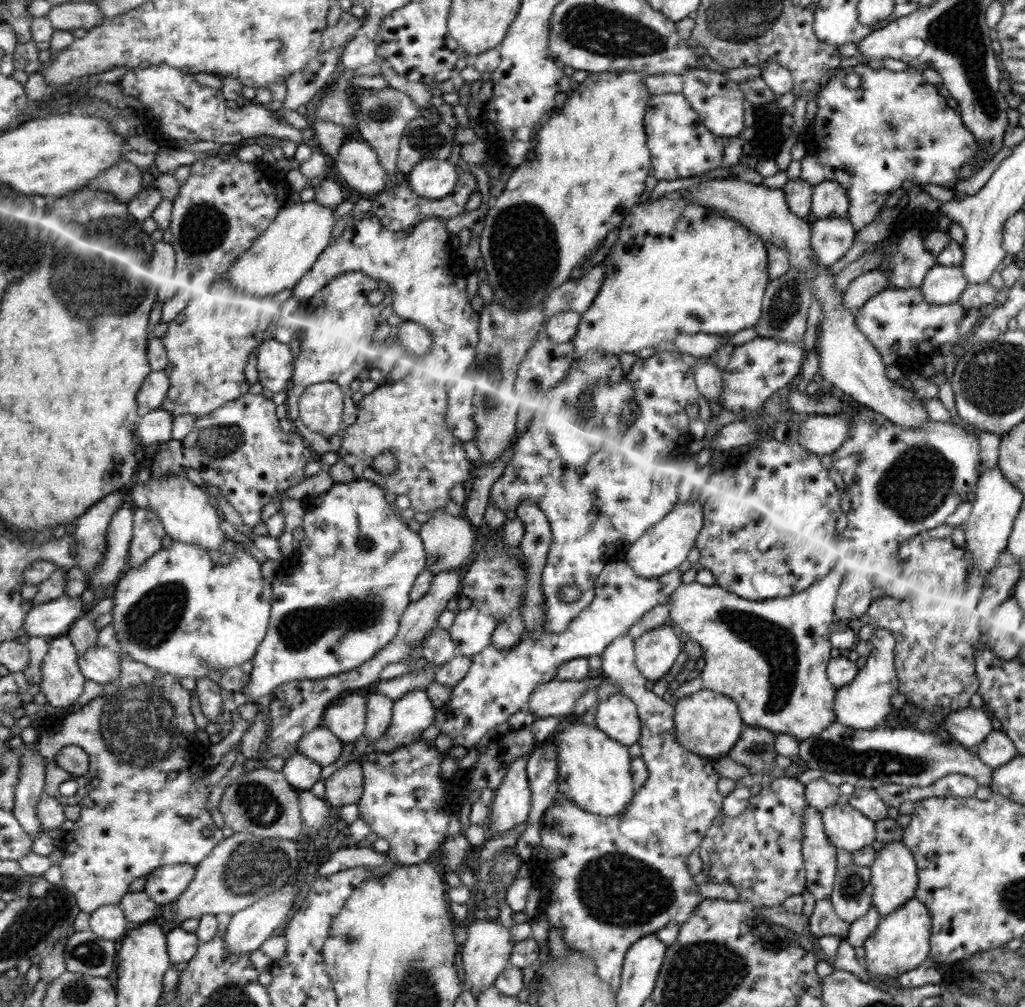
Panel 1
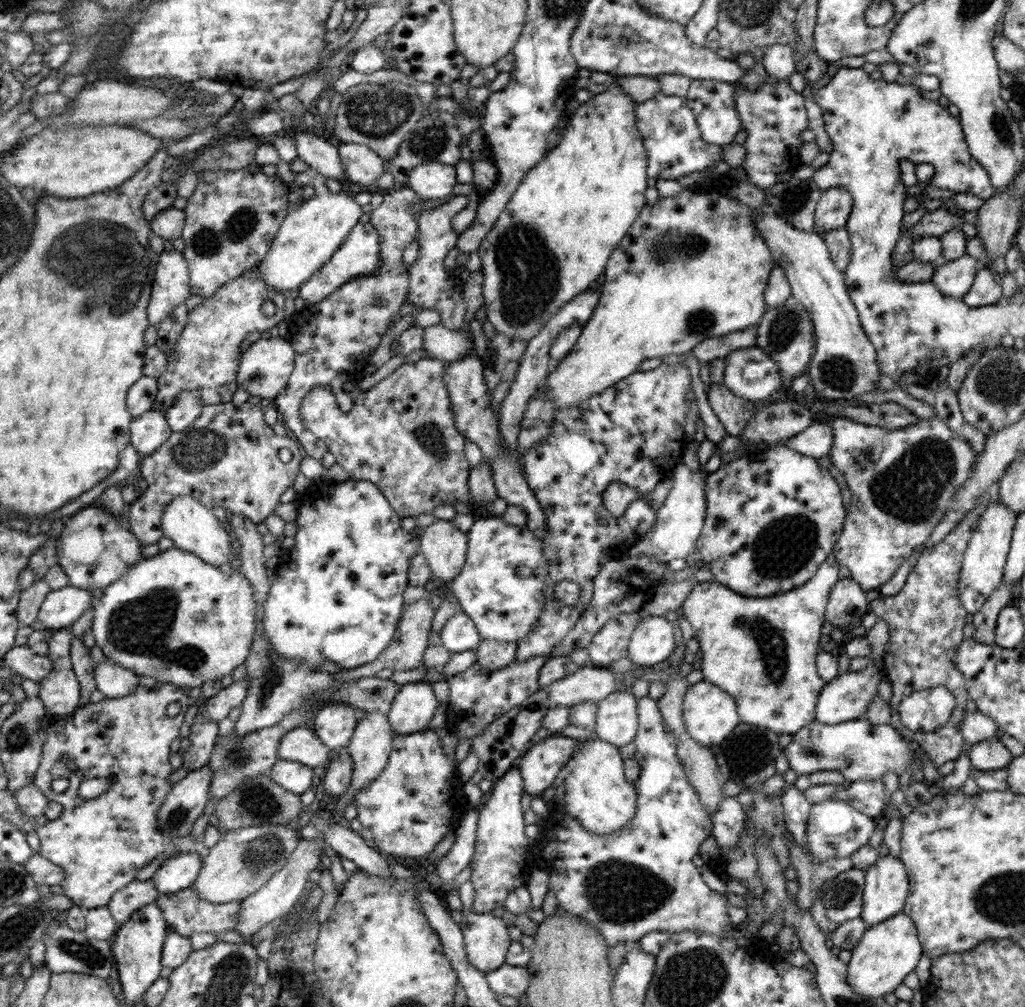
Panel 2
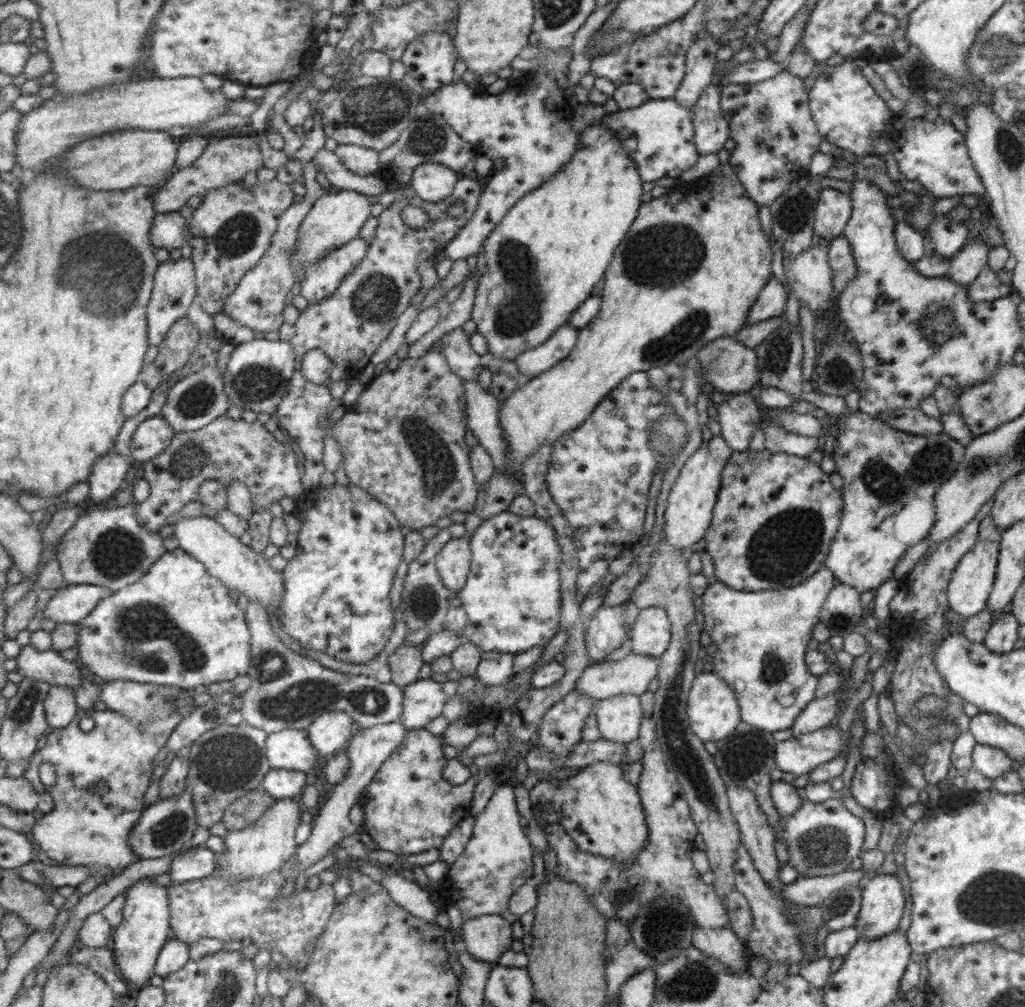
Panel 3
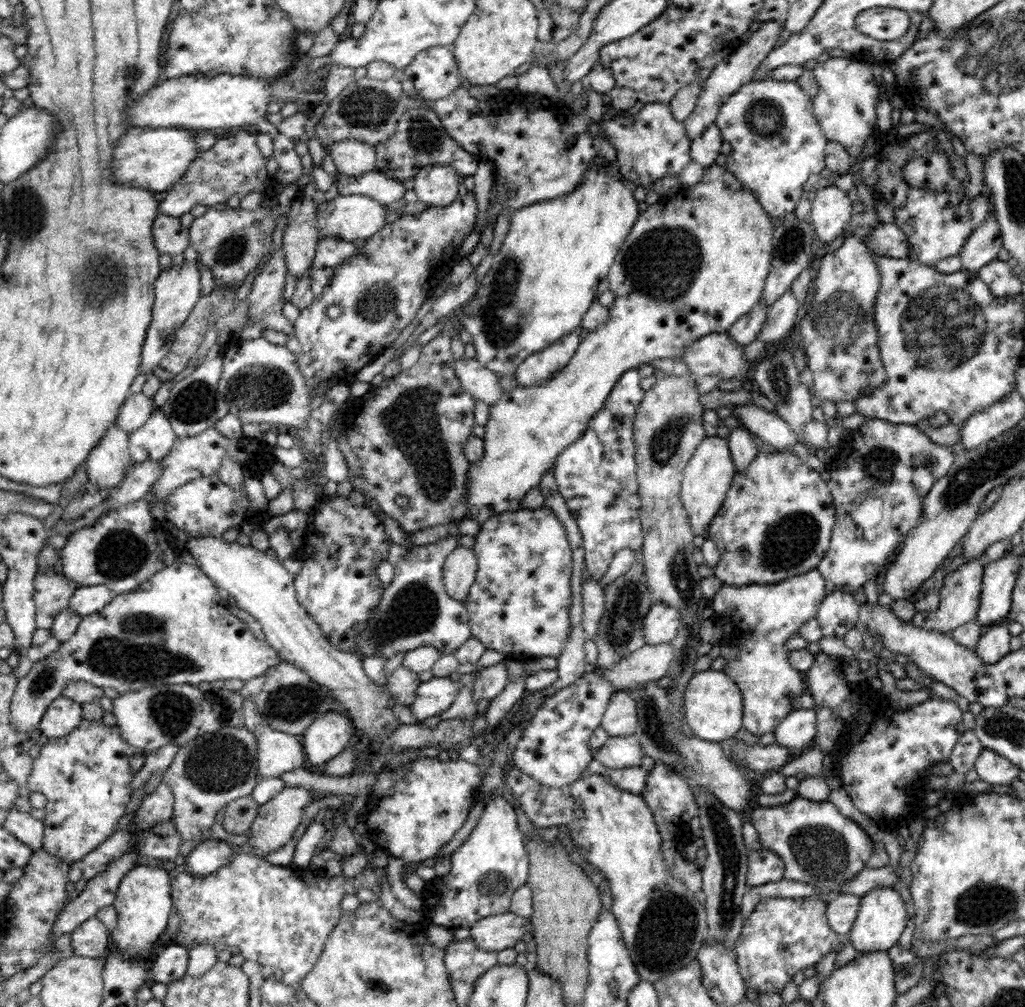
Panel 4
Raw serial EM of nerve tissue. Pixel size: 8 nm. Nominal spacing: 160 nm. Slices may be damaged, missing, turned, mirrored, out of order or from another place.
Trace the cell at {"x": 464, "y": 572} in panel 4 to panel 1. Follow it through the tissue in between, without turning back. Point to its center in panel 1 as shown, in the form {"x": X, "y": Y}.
{"x": 449, "y": 540}

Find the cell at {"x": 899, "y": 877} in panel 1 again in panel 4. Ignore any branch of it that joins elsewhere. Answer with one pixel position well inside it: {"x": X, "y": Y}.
{"x": 881, "y": 917}

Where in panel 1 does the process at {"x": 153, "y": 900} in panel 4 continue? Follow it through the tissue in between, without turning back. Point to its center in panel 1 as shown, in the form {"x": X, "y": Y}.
{"x": 144, "y": 959}

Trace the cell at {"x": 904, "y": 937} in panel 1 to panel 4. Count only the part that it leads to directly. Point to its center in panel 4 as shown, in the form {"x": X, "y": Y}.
{"x": 851, "y": 1005}

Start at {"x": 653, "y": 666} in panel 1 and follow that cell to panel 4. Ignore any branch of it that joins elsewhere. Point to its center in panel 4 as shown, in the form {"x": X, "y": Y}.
{"x": 661, "y": 625}

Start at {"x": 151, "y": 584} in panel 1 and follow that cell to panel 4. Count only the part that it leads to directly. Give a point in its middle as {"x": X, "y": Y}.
{"x": 175, "y": 630}

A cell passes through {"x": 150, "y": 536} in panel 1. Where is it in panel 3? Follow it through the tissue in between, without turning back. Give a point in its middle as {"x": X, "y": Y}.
{"x": 228, "y": 451}

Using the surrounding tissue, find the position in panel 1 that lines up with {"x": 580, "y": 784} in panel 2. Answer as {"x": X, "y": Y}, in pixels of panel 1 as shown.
{"x": 585, "y": 786}

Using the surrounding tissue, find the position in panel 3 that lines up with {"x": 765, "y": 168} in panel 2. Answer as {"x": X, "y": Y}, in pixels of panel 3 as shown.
{"x": 765, "y": 168}

